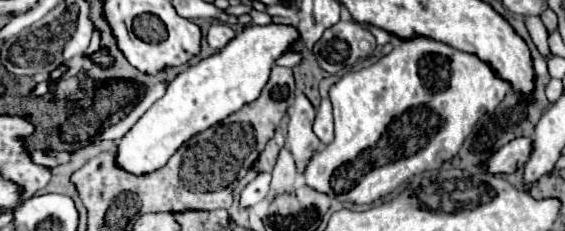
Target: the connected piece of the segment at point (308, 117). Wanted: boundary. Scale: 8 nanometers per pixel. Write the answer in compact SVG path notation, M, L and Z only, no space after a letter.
M296 95L294 111L290 113L288 123L288 141L286 147L294 155L298 173L302 175L306 161L312 157L312 153L320 148L320 140L312 133L312 121L314 121L314 107L306 99L306 95Z

